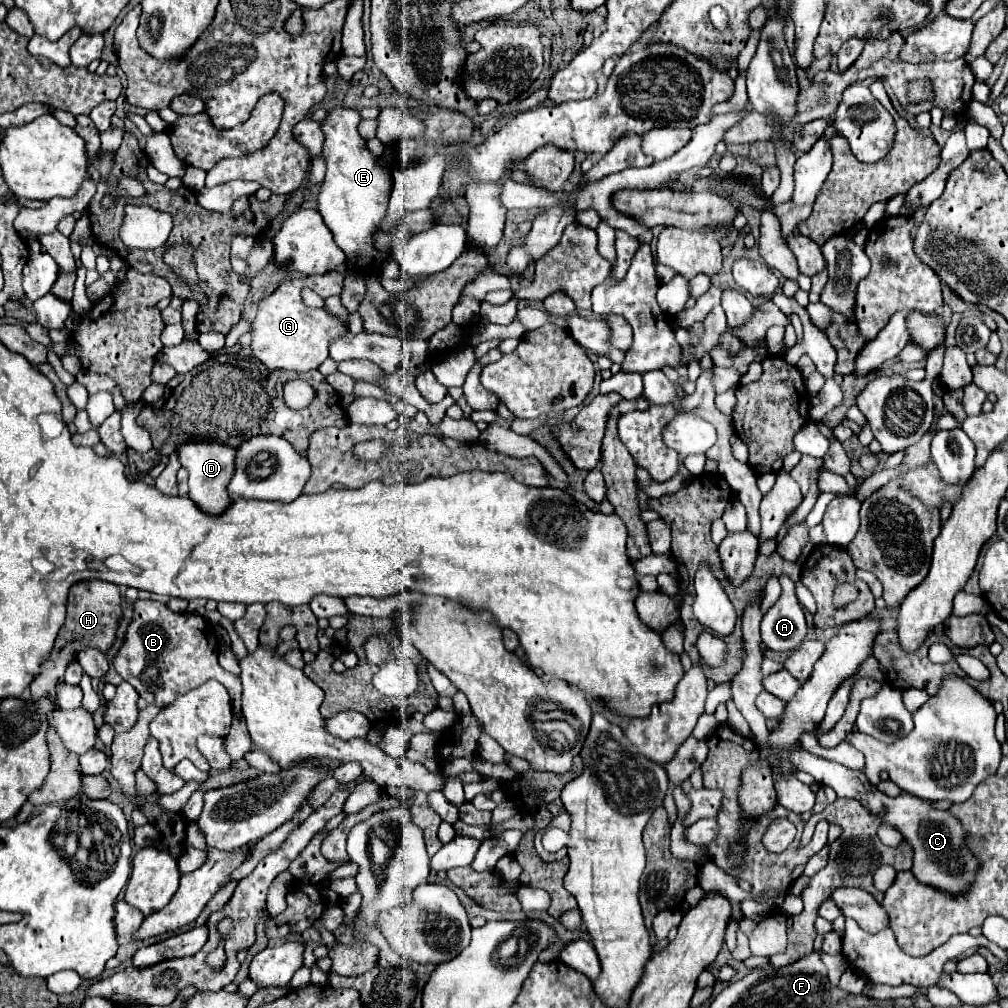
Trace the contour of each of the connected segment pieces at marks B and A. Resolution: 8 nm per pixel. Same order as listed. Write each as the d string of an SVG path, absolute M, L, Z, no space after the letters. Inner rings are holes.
M139 601L139 611L133 615L125 641L117 651L113 665L117 673L129 681L147 703L167 707L179 695L199 687L207 679L225 681L231 697L241 697L241 681L217 663L217 639L211 625L195 613L175 613L161 601Z
M783 575L779 581L781 595L761 621L761 639L773 651L793 651L803 643L807 623L795 595L795 583L787 575Z

